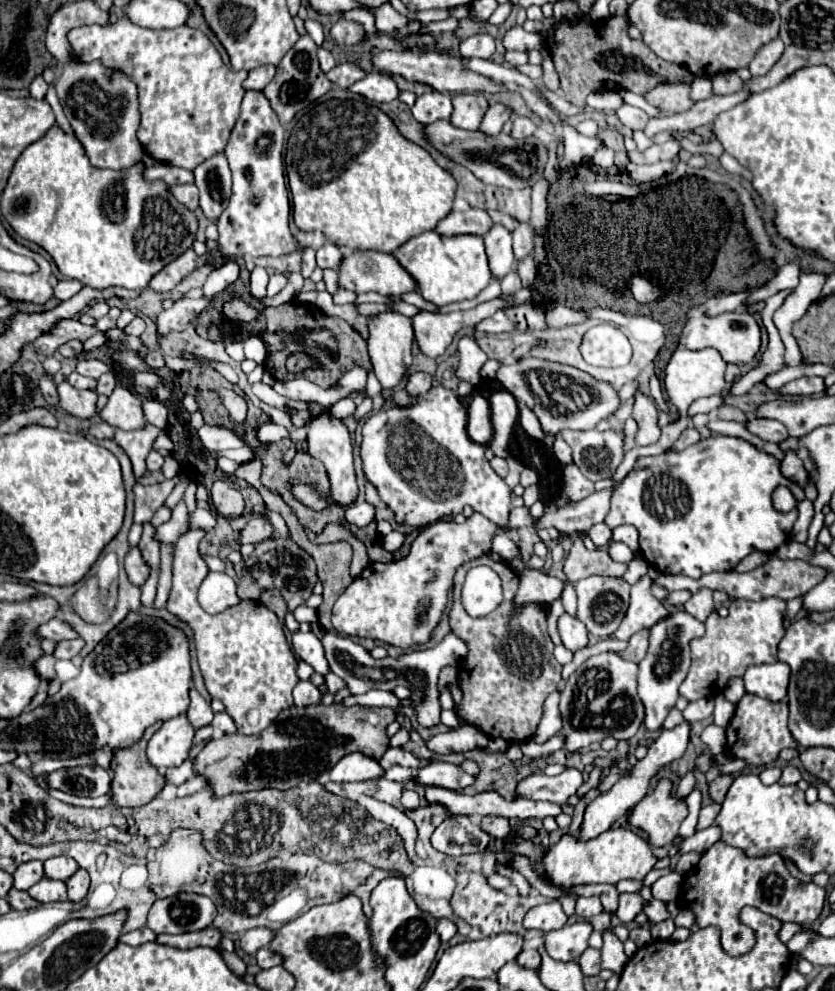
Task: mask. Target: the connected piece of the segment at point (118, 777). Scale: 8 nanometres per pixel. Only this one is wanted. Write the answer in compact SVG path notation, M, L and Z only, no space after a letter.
M161 723L151 725L137 743L133 743L131 747L117 749L113 753L113 759L111 759L111 771L113 771L111 801L113 801L113 805L117 805L117 807L141 807L141 805L149 803L151 799L155 799L155 795L163 789L165 777L159 775L157 769L151 767L151 763L145 757L145 745L149 741L149 735L153 735L159 727L161 727Z

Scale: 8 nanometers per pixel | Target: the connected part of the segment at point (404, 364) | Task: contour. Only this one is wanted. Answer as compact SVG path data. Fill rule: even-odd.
M379 313L371 323L369 323L369 355L371 355L371 363L373 363L373 371L379 379L379 383L383 385L383 389L395 389L401 379L405 377L413 355L411 355L411 347L413 347L413 325L409 317L403 317L399 313Z

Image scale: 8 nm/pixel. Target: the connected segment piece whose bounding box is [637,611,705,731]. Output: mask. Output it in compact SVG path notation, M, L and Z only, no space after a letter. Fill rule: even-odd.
M685 611L673 613L669 619L659 621L651 627L651 639L649 639L649 651L647 657L639 663L639 677L637 677L637 693L639 699L645 705L645 719L643 725L649 731L659 731L663 727L665 717L673 709L675 701L679 699L679 685L687 677L691 655L687 643L699 635L703 635L705 625L697 621L695 617L687 615Z

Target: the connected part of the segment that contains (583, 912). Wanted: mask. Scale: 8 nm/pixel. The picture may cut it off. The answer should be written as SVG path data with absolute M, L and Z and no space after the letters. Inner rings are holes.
M577 897L577 905L575 905L575 913L581 919L589 919L593 915L599 915L603 911L603 905L597 897Z

